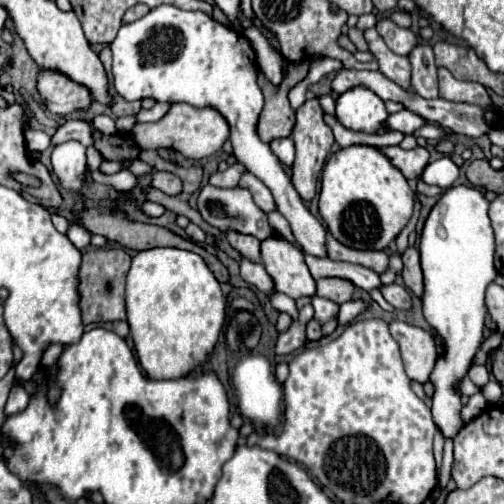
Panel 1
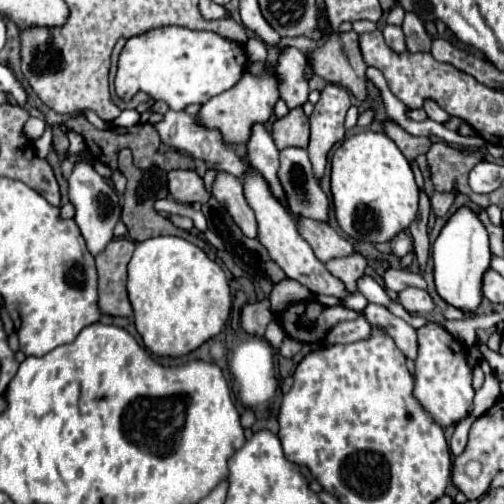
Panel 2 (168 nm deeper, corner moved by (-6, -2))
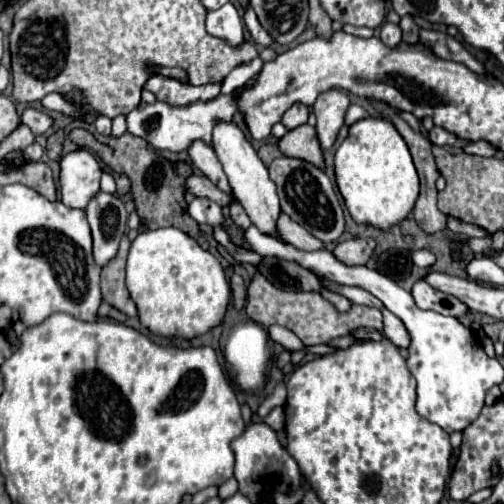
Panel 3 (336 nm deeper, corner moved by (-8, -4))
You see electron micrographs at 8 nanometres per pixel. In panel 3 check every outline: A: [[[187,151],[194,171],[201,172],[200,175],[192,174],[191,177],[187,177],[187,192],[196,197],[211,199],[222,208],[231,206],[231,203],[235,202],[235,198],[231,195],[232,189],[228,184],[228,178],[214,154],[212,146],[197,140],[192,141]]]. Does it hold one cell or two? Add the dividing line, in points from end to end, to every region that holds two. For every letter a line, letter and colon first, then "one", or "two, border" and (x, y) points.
A: two, border (200, 174), (203, 174), (222, 190), (230, 194)

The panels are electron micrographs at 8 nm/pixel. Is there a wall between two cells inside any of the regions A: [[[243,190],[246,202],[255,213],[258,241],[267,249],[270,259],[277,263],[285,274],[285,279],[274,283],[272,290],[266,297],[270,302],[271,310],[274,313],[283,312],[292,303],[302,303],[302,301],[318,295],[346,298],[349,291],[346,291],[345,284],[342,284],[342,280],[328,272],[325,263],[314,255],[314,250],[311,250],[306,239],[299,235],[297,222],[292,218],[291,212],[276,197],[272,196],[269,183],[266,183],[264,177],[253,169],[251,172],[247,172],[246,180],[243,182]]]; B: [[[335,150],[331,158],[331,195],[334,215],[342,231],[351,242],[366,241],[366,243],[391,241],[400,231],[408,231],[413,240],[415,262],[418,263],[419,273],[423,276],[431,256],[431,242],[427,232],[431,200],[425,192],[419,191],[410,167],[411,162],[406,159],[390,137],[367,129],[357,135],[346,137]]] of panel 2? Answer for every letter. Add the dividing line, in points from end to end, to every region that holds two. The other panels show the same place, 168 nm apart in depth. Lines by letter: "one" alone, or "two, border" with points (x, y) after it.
A: two, border (285, 278), (297, 280), (313, 295)
B: two, border (419, 191), (418, 209), (408, 226), (408, 230)

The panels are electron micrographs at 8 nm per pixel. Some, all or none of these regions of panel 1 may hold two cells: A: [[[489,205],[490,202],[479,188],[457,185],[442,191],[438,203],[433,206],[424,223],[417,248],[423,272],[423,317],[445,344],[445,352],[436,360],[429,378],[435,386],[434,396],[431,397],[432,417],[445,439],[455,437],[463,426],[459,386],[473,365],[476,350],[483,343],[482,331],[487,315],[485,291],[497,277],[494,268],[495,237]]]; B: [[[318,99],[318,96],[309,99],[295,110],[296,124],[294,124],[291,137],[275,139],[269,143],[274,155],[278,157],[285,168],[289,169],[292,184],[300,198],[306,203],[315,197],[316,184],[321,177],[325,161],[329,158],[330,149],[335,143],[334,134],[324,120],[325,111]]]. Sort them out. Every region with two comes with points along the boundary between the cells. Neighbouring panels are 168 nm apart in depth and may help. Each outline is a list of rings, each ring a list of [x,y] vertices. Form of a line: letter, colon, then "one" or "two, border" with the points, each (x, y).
A: one
B: two, border (291, 137), (294, 144), (294, 159), (289, 169)

